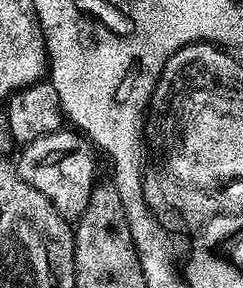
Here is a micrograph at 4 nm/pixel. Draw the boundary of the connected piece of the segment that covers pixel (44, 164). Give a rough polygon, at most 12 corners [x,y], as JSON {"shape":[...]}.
{"shape":[[83,133],[23,146],[18,172],[75,223],[98,184]]}

